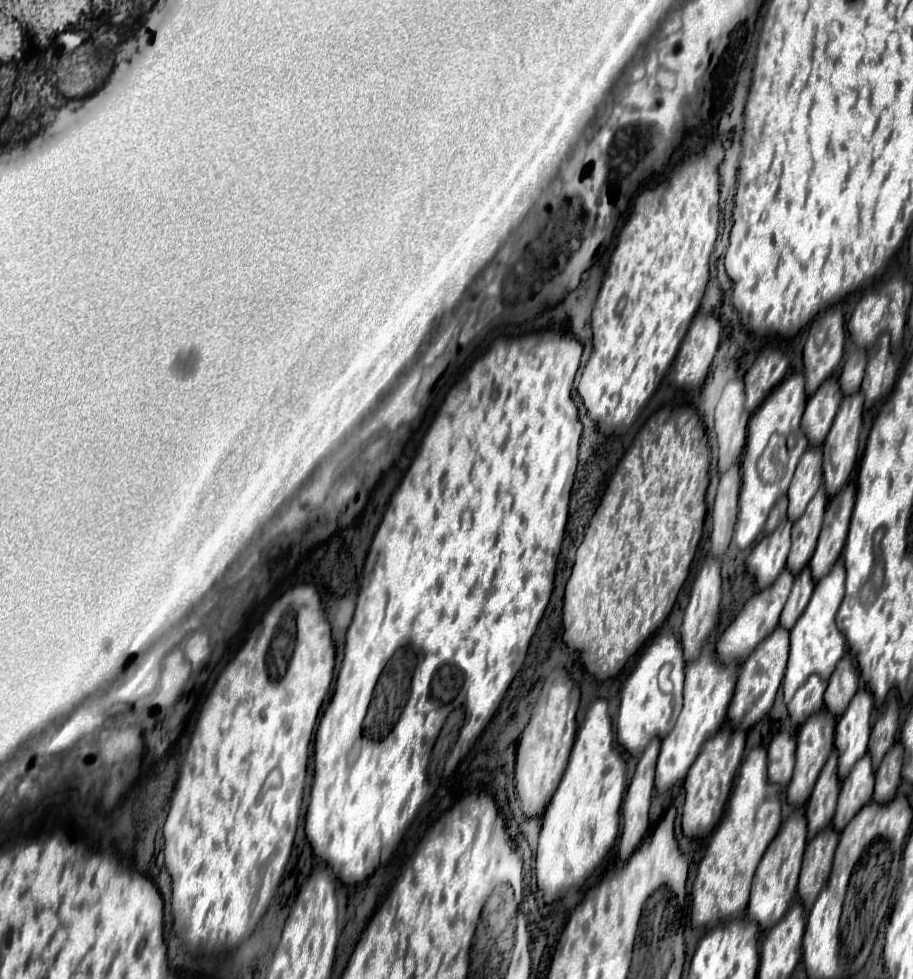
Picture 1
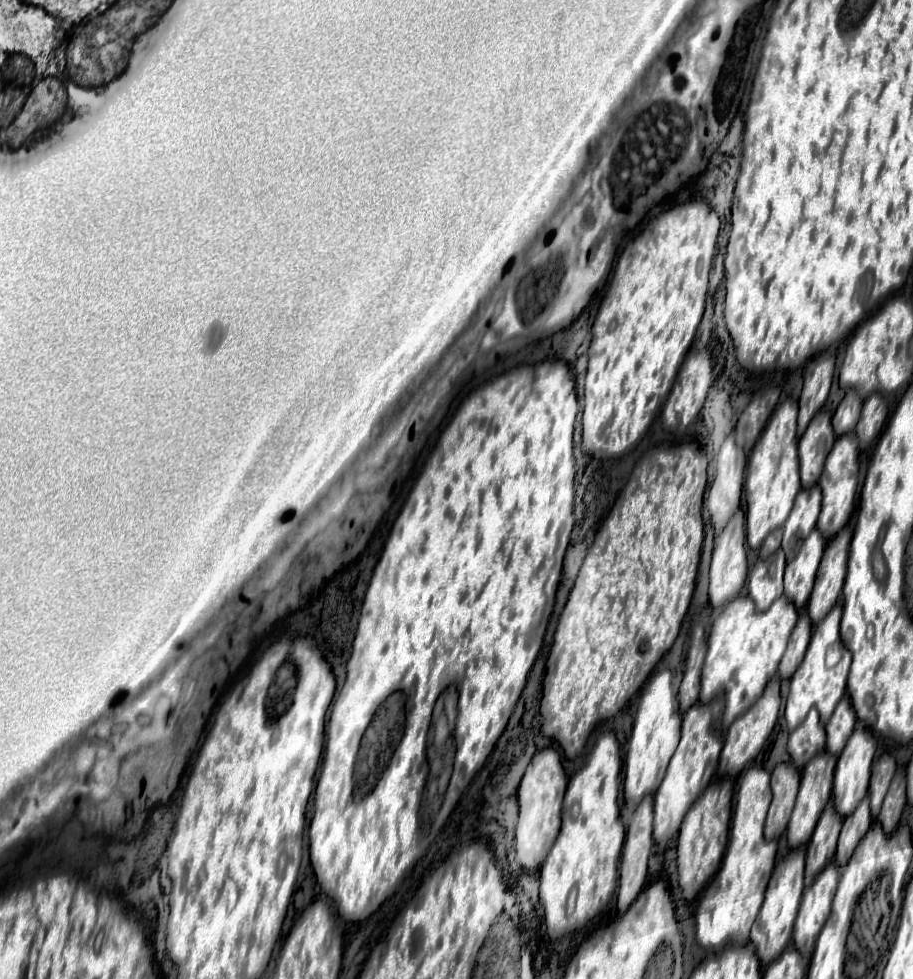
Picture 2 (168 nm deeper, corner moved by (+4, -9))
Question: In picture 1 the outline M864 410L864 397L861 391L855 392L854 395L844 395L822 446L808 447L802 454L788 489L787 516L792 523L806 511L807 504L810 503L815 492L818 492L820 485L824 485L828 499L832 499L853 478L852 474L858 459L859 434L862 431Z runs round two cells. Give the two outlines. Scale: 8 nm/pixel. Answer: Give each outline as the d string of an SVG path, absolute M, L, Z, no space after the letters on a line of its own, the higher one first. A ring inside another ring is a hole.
M861 391L855 392L854 395L844 395L831 429L822 444L822 483L828 499L838 495L839 491L842 491L842 488L846 487L846 484L853 478L852 474L858 459L859 434L862 431L864 410L864 397Z
M822 446L806 448L799 459L788 489L788 517L795 522L806 511L815 492L822 485Z

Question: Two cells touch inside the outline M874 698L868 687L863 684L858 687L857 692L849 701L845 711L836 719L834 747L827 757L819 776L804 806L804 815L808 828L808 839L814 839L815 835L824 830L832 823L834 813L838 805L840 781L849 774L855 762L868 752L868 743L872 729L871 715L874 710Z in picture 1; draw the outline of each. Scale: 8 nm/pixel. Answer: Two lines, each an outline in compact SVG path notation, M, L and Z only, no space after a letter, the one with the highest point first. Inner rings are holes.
M861 684L845 711L836 719L834 747L838 753L838 775L841 780L849 774L855 762L868 752L874 708L870 690Z
M832 747L804 806L808 839L814 839L815 835L832 823L838 805L840 781L838 753L836 747Z

